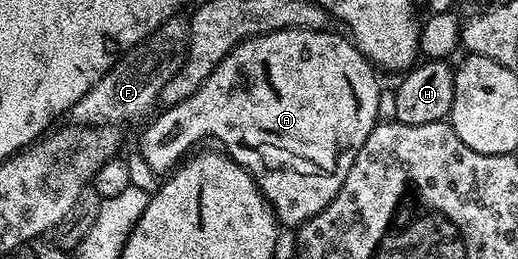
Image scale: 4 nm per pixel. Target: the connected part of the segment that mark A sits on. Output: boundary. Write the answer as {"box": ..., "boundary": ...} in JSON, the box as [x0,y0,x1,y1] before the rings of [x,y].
{"box":[138,27,380,229],"boundary":[[[285,27],[283,31],[253,35],[237,43],[190,97],[175,107],[159,110],[145,124],[147,127],[138,139],[138,151],[147,169],[162,177],[178,166],[178,151],[189,152],[190,143],[211,135],[222,143],[221,150],[256,181],[279,224],[287,223],[294,229],[316,217],[340,193],[340,185],[344,185],[356,153],[379,122],[380,85],[374,74],[370,60],[358,52],[353,42],[333,35],[330,29],[309,31]]]}

